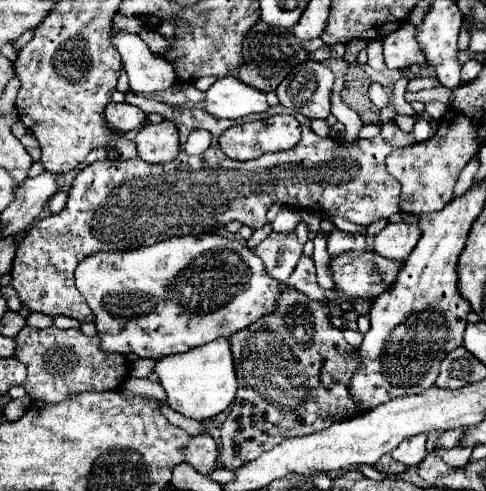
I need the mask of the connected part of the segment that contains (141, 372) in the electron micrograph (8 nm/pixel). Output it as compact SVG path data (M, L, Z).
M138 359L130 367L130 377L148 377L154 371L156 359Z

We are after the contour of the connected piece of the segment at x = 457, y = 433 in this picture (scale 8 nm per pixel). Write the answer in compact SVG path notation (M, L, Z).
M466 427L448 429L446 433L442 433L442 437L438 437L436 445L444 447L444 449L454 449L454 447L458 447L458 443L460 443L460 439L462 439L462 435L464 435L464 433L466 433Z

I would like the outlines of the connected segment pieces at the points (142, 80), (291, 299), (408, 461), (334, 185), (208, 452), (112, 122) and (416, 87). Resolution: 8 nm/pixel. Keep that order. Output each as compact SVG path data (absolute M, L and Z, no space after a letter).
M126 31L114 33L112 43L122 55L124 69L130 77L130 89L134 93L154 93L168 89L176 81L176 73L168 61L154 57L148 45L138 37Z
M284 287L280 303L276 307L276 313L274 315L266 315L264 319L258 319L258 323L252 323L252 327L248 327L248 331L238 331L238 335L232 335L230 337L230 347L232 347L232 357L234 357L234 369L236 369L236 375L238 375L238 395L236 395L236 399L232 403L232 411L230 411L228 419L224 421L224 425L221 427L222 448L220 448L220 463L222 463L222 467L234 471L236 467L242 467L244 463L260 457L264 451L272 449L274 445L282 443L284 439L300 437L304 429L306 431L320 431L320 429L326 429L332 423L336 423L336 419L348 419L348 417L358 415L358 407L356 407L356 403L354 403L354 399L350 395L350 379L352 379L352 375L356 373L356 369L360 365L360 355L358 355L358 349L354 349L352 345L348 345L344 341L342 331L332 327L332 323L330 323L330 307L326 303L312 301L306 295Z
M414 435L414 437L404 439L396 447L396 451L392 451L392 457L396 461L408 465L408 467L416 467L428 455L428 451L426 451L426 439L428 439L426 435Z
M290 113L300 121L302 137L300 143L288 151L266 153L256 161L232 161L228 159L216 141L202 155L188 155L184 147L178 157L168 163L146 163L138 157L134 159L104 159L84 167L70 187L70 197L66 207L50 217L34 223L26 233L26 239L18 245L12 263L12 287L18 291L22 303L30 311L38 311L50 317L64 315L74 317L80 323L94 323L94 315L80 291L74 285L76 265L100 251L130 251L158 243L160 239L180 237L180 235L200 235L210 233L216 225L226 225L228 221L240 221L252 229L266 225L266 211L272 203L286 203L292 209L312 209L322 215L340 215L356 225L370 225L380 219L400 211L400 183L386 173L386 157L398 147L414 145L414 135L402 131L396 121L382 123L382 129L372 139L354 141L340 145L330 137L318 137L310 131L310 119L302 119L300 113Z
M208 433L194 437L186 447L186 463L192 463L202 475L210 475L218 467L218 443Z
M108 103L104 109L104 121L114 133L128 133L146 121L146 113L140 107L128 103Z
M416 77L408 83L408 91L422 91L422 89L430 89L430 87L438 87L438 79L430 79L430 77Z

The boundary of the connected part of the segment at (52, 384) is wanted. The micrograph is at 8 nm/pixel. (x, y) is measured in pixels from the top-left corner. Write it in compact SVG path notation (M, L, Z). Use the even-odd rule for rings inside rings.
M24 327L16 335L14 357L28 369L24 389L32 399L46 403L60 403L70 395L84 391L118 389L128 377L126 357L120 353L106 353L100 349L100 337L86 337L80 329L32 329Z

